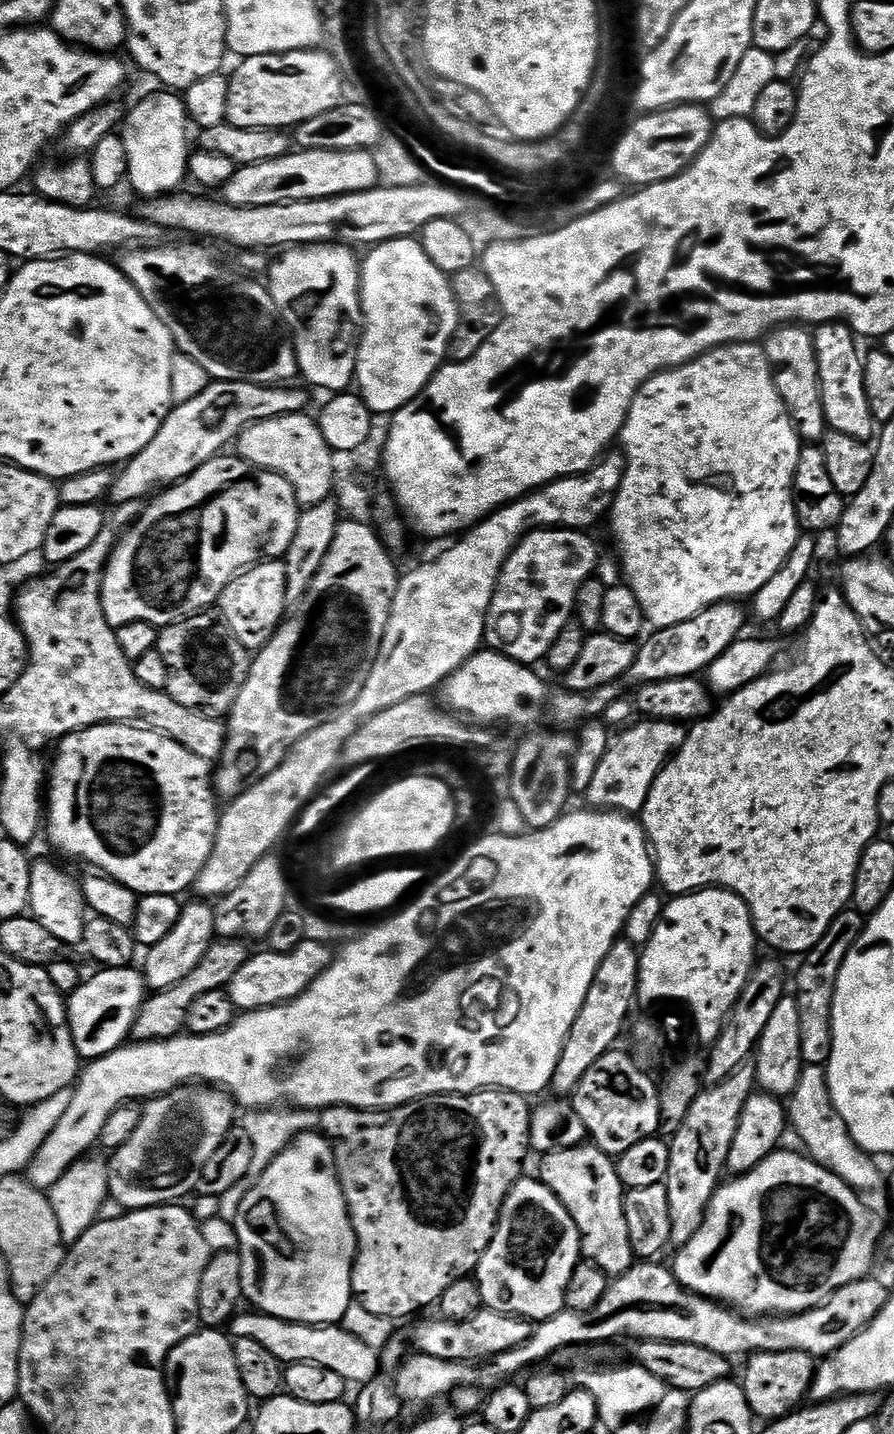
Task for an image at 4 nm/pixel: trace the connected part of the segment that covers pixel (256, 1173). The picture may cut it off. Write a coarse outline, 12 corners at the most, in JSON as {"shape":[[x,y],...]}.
{"shape":[[252,1110],[242,1120],[254,1146],[242,1182],[220,1196],[203,1221],[213,1253],[237,1247],[242,1198],[295,1136],[313,1131],[315,1111]]}

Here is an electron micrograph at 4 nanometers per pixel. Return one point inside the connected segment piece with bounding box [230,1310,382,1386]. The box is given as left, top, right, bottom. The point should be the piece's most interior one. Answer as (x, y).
(329, 1345)

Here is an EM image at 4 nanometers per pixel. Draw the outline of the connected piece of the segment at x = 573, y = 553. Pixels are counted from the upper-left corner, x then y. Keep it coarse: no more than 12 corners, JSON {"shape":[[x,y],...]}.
{"shape":[[530,532],[504,564],[484,644],[525,666],[573,619],[596,544]]}

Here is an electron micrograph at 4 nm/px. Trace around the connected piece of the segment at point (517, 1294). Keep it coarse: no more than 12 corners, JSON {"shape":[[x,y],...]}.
{"shape":[[538,1178],[504,1199],[474,1278],[483,1307],[564,1311],[580,1231]]}

